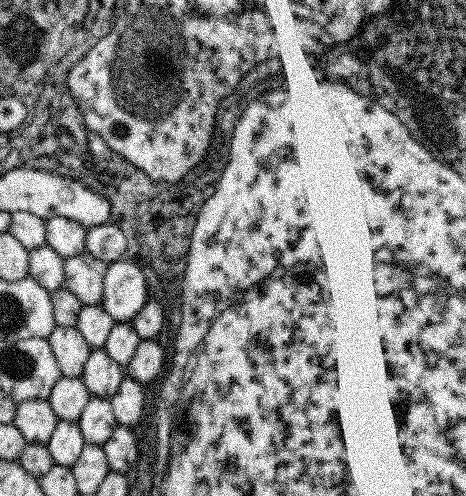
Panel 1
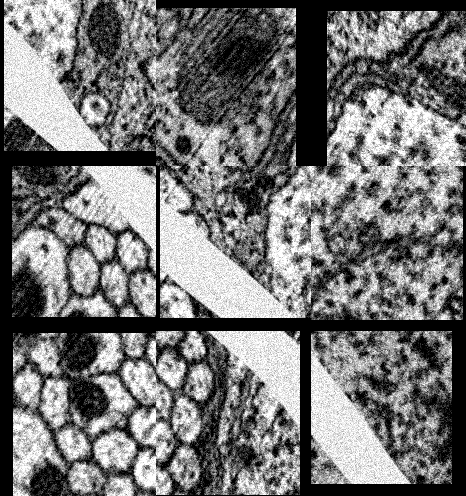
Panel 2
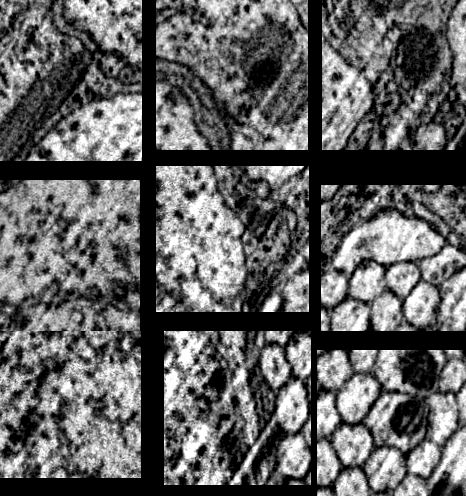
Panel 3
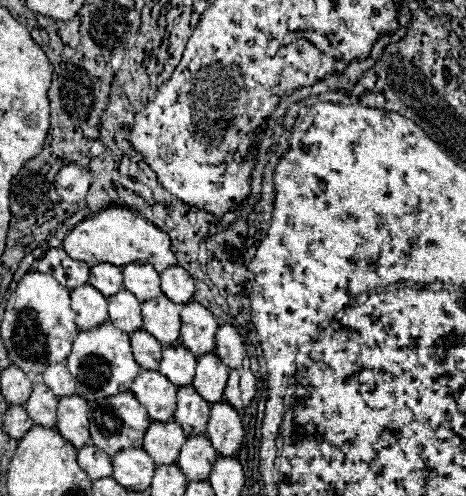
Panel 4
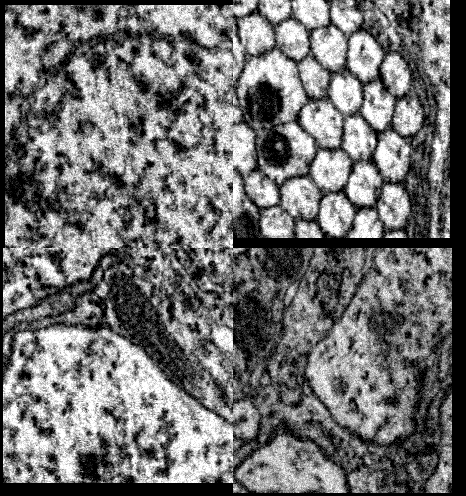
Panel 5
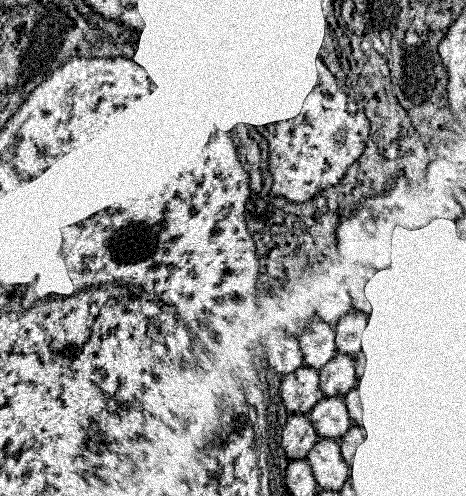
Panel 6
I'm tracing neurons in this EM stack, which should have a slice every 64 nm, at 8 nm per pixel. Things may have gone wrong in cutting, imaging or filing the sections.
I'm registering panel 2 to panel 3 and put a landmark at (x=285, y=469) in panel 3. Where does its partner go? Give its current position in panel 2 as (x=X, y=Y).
(x=194, y=473)

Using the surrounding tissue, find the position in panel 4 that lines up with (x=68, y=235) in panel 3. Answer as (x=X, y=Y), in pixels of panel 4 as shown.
(x=413, y=226)

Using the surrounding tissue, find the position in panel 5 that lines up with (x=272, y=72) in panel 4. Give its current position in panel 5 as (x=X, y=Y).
(x=445, y=309)

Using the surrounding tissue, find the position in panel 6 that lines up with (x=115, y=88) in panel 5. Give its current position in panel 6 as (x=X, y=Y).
(x=112, y=336)

